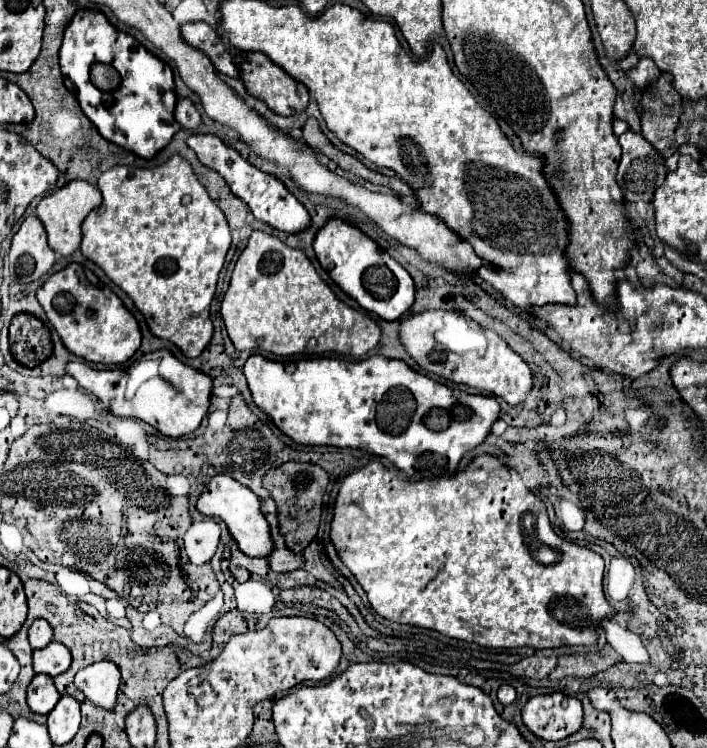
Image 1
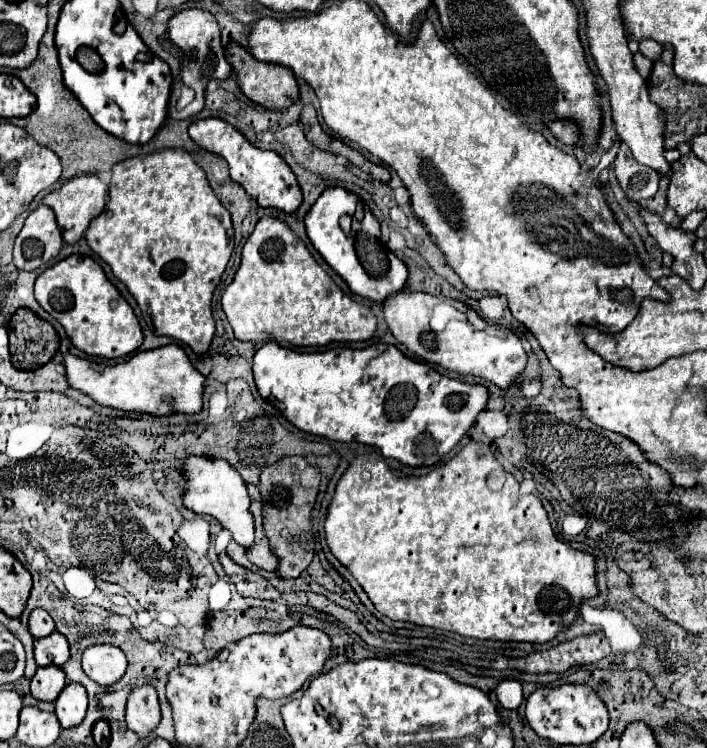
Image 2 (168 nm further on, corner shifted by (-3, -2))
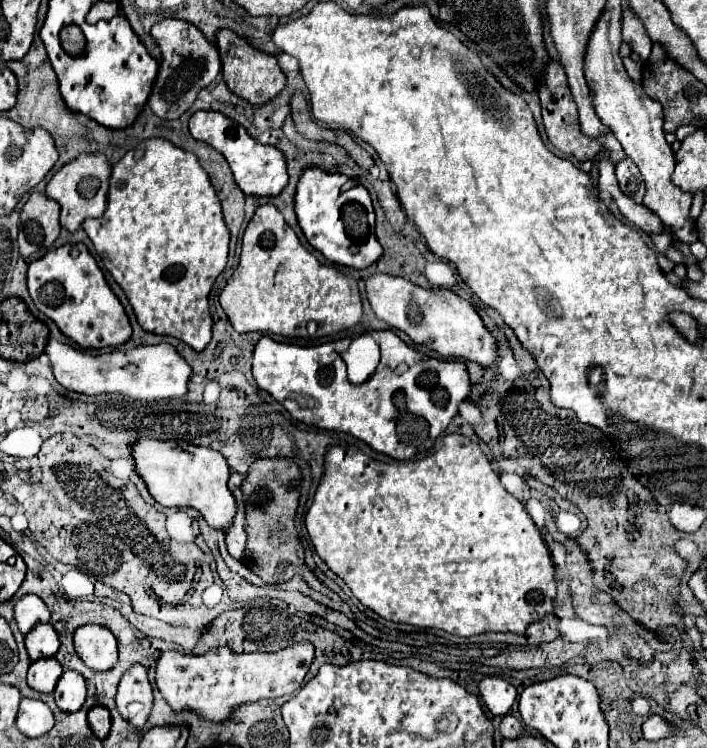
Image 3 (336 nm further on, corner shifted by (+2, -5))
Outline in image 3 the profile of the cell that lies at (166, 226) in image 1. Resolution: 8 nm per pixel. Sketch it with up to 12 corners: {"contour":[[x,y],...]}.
{"contour":[[148,139],[86,219],[142,329],[194,351],[230,233],[198,157]]}

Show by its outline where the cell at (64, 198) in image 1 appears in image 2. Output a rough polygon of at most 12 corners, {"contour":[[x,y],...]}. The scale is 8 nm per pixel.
{"contour":[[93,174],[67,180],[43,204],[67,244],[83,238],[105,208],[107,184]]}

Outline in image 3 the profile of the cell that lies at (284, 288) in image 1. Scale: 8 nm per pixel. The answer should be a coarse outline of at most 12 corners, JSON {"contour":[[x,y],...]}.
{"contour":[[264,203],[220,293],[238,333],[358,325],[352,277]]}

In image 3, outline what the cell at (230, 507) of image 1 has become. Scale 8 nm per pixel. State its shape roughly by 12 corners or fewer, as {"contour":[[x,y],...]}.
{"contour":[[138,435],[136,473],[160,505],[222,531],[236,505],[220,451]]}

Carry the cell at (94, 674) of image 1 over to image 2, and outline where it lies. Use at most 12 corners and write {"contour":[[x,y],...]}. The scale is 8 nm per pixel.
{"contour":[[117,646],[83,652],[83,672],[103,688],[119,682],[127,658]]}

